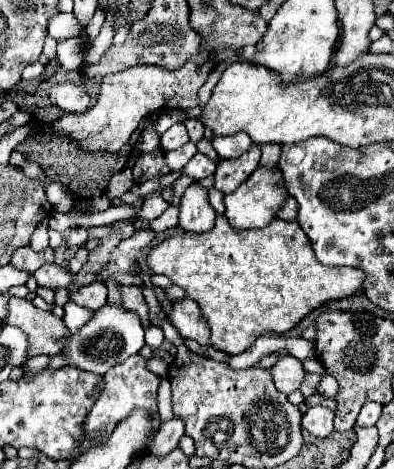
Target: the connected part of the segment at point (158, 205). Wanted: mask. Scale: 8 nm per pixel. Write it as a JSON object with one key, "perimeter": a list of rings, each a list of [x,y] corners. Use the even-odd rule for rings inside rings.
{"perimeter":[[[153,192],[153,194],[149,194],[149,196],[145,196],[145,202],[143,202],[143,208],[139,210],[139,216],[143,218],[143,220],[155,220],[165,208],[167,208],[169,204],[163,200],[163,196],[159,194],[159,192]]]}

